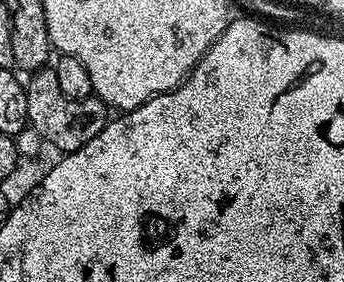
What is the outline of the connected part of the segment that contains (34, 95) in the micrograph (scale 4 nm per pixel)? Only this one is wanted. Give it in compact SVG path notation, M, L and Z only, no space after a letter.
M44 66L39 71L32 71L26 81L29 114L27 123L40 135L42 142L60 147L62 153L78 152L89 138L97 138L109 119L109 109L98 96L92 94L84 100L70 100L61 94L61 85L57 83L54 67Z

